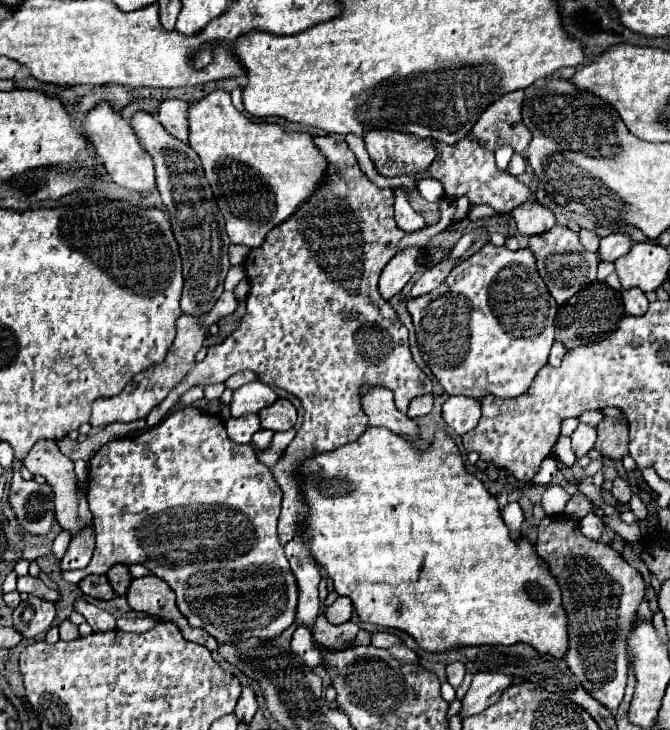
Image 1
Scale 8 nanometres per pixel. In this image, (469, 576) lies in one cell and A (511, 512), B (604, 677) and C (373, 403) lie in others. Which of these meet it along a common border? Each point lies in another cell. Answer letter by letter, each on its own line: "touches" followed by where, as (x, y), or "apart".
A: touches (507, 526)
B: touches (560, 596)
C: touches (390, 431)

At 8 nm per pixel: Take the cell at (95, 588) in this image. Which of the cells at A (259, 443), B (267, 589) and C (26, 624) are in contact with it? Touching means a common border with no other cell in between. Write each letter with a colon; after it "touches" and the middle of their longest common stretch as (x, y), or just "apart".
A: apart
B: touches (95, 573)
C: apart

